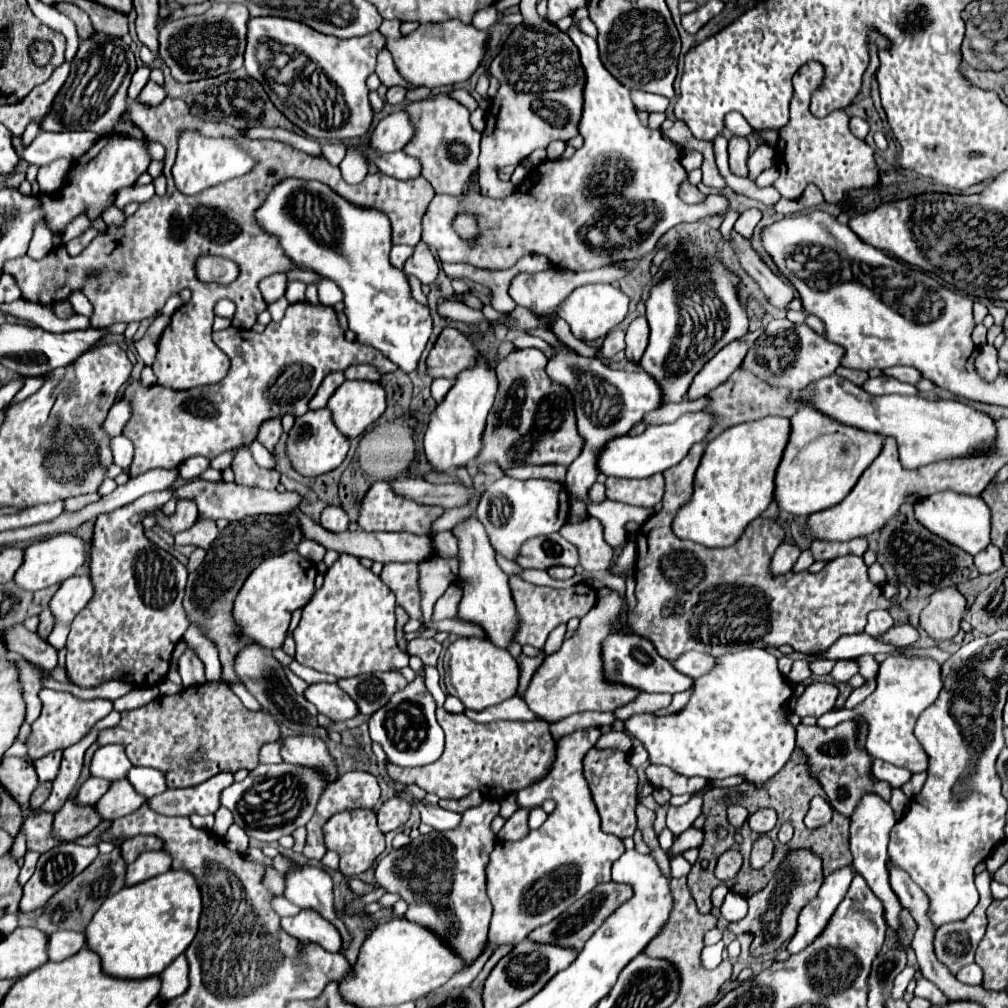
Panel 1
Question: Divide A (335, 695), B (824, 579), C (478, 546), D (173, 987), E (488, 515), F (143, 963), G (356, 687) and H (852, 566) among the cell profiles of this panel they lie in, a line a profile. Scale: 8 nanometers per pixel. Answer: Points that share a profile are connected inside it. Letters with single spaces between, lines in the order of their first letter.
A
B H
C
D
E
F
G

